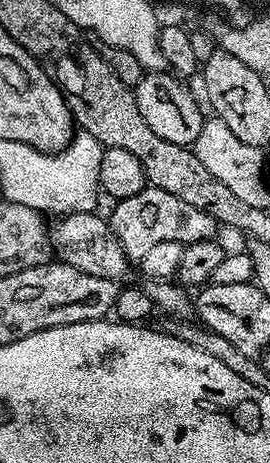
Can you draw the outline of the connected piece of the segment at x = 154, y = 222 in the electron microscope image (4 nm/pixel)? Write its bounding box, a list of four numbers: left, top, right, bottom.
[111,184,217,259]

